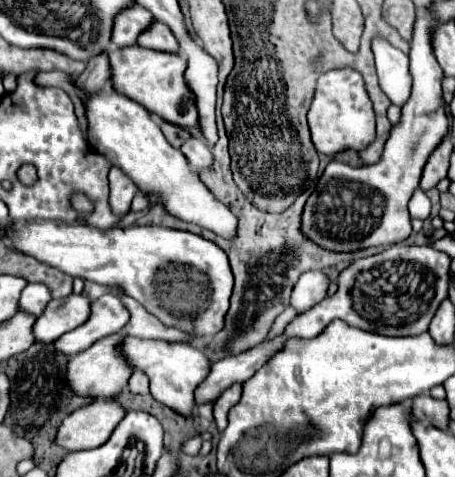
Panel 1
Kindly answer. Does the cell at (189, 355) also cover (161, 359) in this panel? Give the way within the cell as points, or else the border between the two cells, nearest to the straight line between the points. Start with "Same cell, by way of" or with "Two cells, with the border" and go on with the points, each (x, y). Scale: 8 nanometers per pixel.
Same cell, by way of (175, 359)

